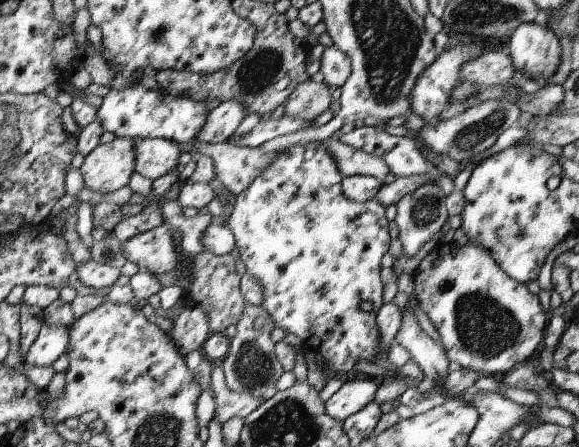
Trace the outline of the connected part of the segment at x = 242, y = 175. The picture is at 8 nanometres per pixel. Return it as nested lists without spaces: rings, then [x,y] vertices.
[[[193,141],[201,155],[213,159],[215,179],[229,195],[243,193],[267,167],[277,159],[277,153],[263,153],[257,147],[237,147],[229,143],[207,145]]]

